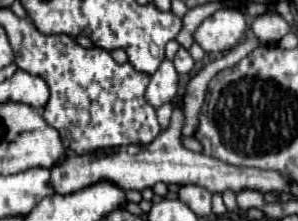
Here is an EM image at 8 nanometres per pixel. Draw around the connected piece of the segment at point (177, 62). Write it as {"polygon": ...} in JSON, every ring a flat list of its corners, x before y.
{"polygon":[[179,47,179,51,177,51,177,55,175,55,175,59,173,59,173,65,175,65,175,69,177,69,177,73,189,73,191,69,193,69,193,59,191,59,191,55,187,53,187,49,183,49,183,47]]}

